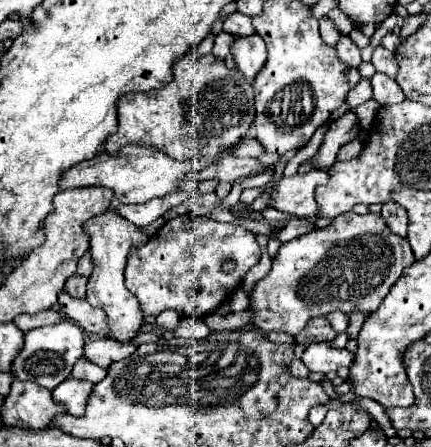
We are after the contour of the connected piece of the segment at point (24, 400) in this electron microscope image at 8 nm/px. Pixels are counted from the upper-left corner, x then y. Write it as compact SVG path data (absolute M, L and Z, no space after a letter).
M19 379L13 381L11 393L5 397L1 407L3 423L23 429L45 429L51 425L55 415L61 413L65 413L65 409L51 399L51 391L33 381Z

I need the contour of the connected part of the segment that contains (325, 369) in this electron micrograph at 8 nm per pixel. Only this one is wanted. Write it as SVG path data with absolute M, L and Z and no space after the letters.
M323 343L323 345L309 345L301 361L309 367L309 371L327 375L329 371L337 371L339 367L349 367L353 359L355 359L353 351L337 349L331 347L331 343Z

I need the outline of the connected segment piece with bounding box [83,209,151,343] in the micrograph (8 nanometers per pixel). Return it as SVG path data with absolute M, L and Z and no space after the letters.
M107 209L105 213L91 217L83 225L83 229L89 235L89 251L91 251L93 265L95 265L87 283L87 301L93 307L99 307L105 311L109 327L113 331L113 339L127 343L139 331L143 323L143 313L139 309L139 301L133 297L133 293L127 291L123 283L123 271L125 271L125 263L127 263L127 255L131 247L145 245L145 241L149 241L151 235L147 235L141 227L127 223L125 217L121 217L115 209Z

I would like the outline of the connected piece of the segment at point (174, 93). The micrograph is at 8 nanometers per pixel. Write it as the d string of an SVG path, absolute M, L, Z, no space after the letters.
M193 51L185 53L173 67L175 77L169 85L147 93L127 93L119 99L119 131L107 137L107 153L117 155L119 147L141 143L155 145L169 157L187 161L201 155L213 157L245 137L255 119L255 93L237 69L229 69L223 59L211 53L197 57Z

